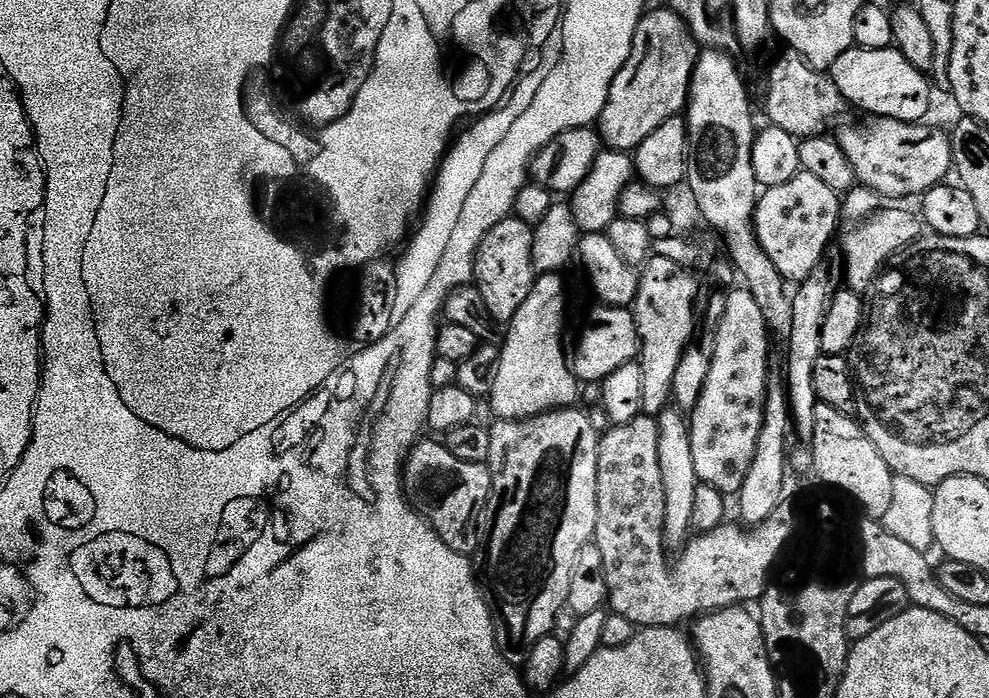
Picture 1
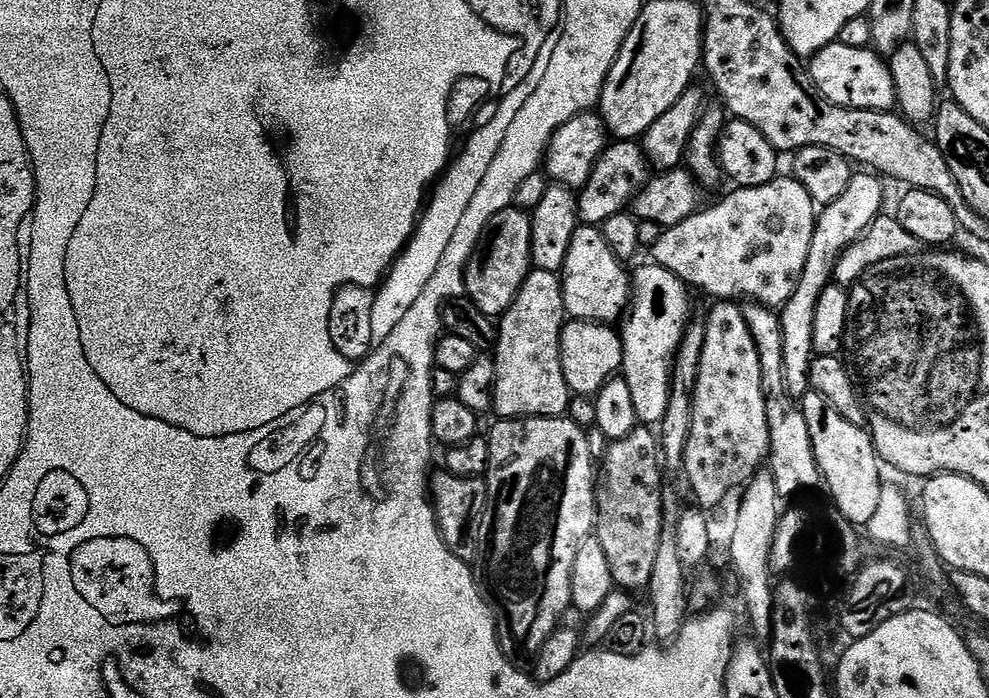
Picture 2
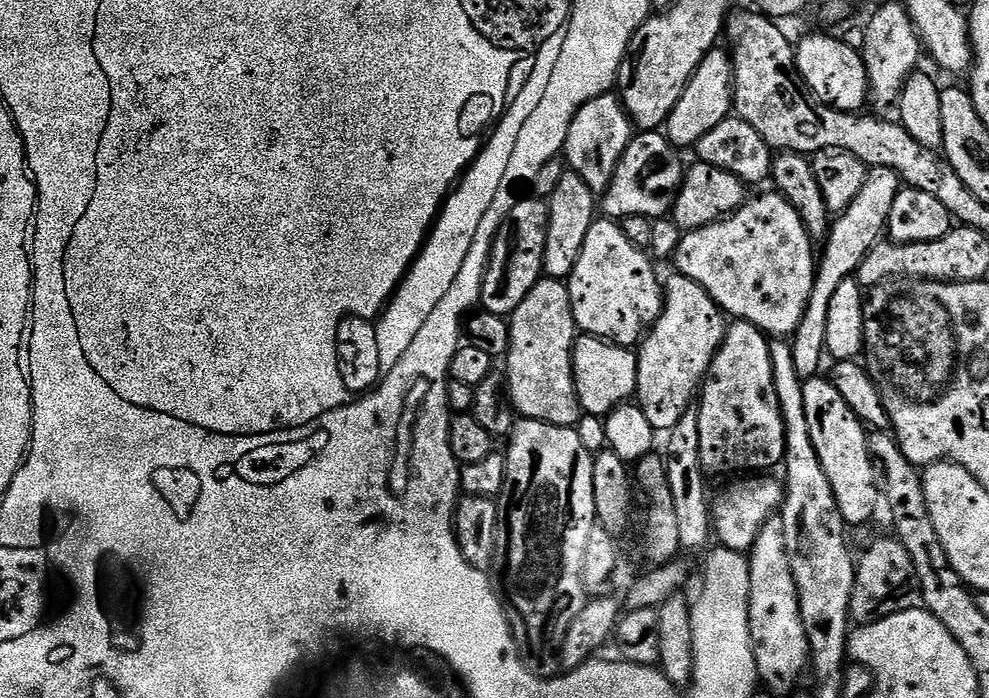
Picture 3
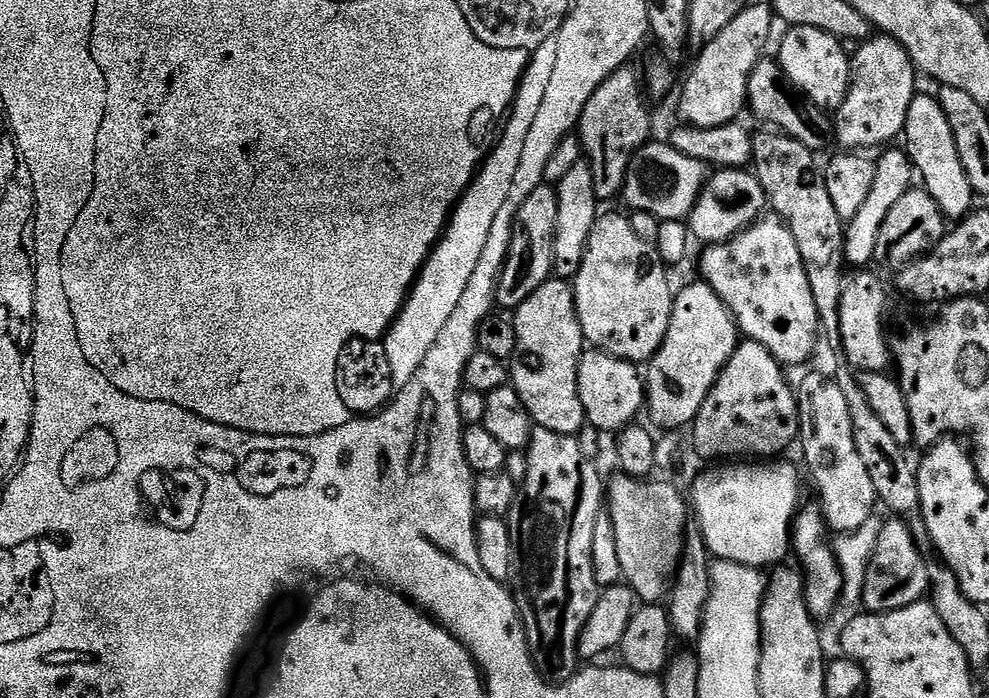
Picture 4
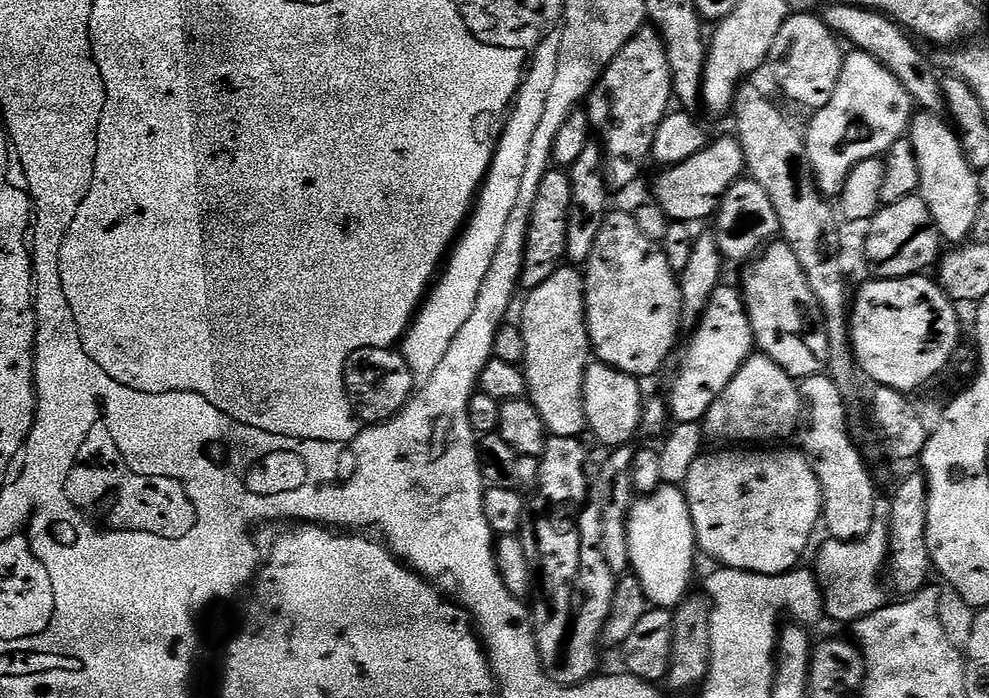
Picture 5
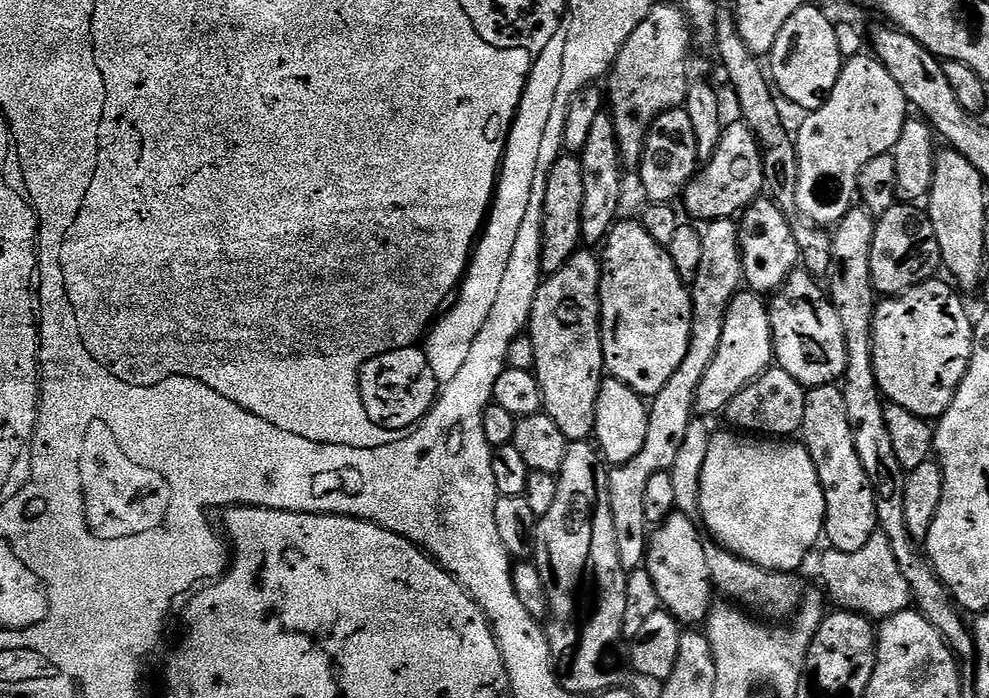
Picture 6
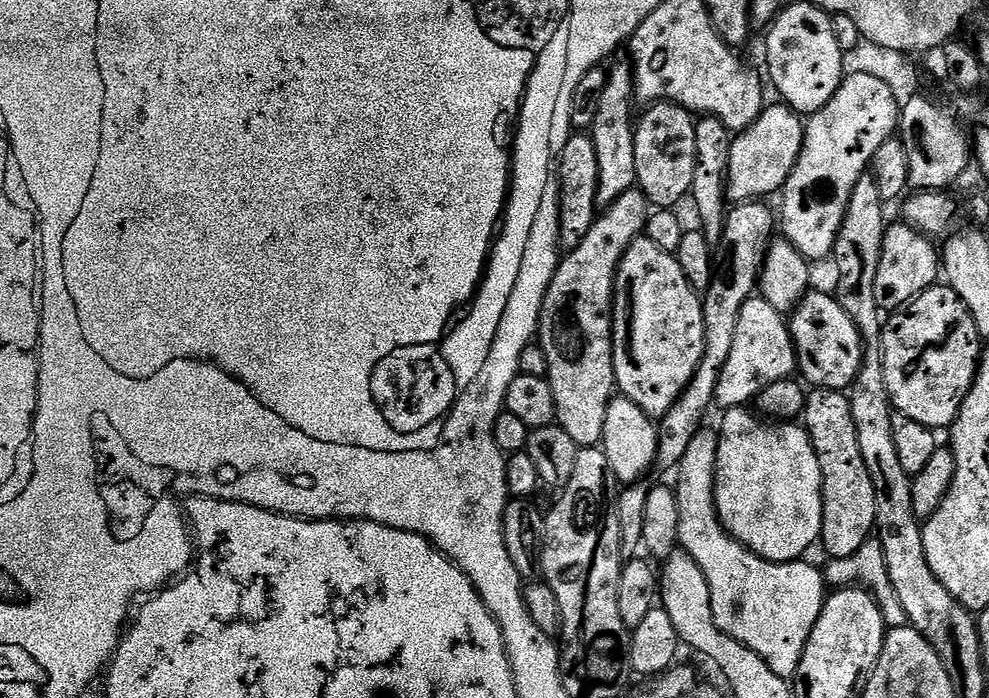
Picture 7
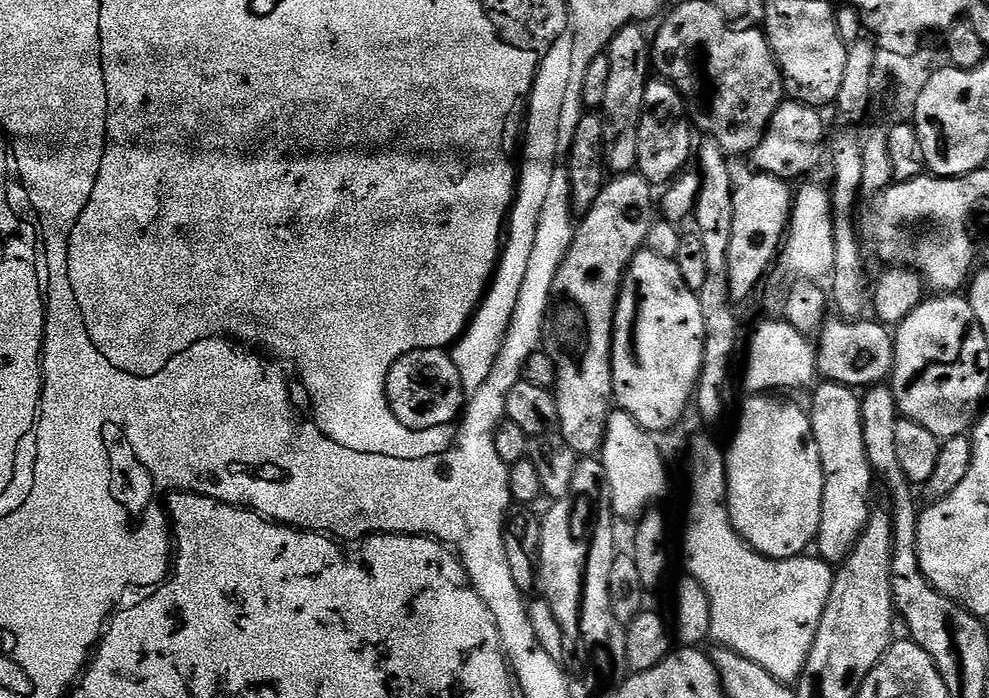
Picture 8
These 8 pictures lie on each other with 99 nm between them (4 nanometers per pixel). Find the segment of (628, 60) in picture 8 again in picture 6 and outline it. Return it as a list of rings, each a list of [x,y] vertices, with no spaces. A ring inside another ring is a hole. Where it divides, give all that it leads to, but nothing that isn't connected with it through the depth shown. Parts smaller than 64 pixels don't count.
[[[607,111],[598,114],[591,124],[585,148],[578,153],[582,162],[582,179],[585,182],[585,192],[582,198],[582,234],[581,241],[588,246],[603,245],[608,238],[608,232],[616,223],[620,212],[620,199],[624,196],[624,172],[618,138],[614,130],[614,122]]]

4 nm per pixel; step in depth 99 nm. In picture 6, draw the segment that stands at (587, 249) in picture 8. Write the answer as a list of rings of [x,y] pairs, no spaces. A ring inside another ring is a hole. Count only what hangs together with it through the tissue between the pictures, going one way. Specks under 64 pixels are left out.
[[[575,252],[562,270],[541,283],[526,329],[534,342],[534,373],[541,388],[542,411],[554,418],[570,442],[588,440],[595,433],[598,390],[606,379],[600,333],[602,260],[592,252]]]

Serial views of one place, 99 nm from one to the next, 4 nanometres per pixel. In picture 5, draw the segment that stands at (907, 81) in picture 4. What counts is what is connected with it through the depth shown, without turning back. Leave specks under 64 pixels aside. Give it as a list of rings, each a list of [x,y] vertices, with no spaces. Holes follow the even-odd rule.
[[[852,50],[845,55],[844,65],[840,71],[840,81],[830,102],[824,108],[815,109],[812,121],[806,128],[808,146],[808,163],[816,174],[816,184],[825,198],[839,198],[846,186],[846,178],[858,162],[866,162],[866,158],[883,157],[894,146],[894,142],[905,139],[914,115],[914,101],[906,90],[878,58],[859,50]]]

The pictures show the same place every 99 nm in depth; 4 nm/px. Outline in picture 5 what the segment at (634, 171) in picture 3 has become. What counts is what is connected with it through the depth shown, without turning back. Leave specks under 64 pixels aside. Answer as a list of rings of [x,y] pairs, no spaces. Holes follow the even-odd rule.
[[[731,135],[721,140],[713,139],[694,158],[686,158],[684,164],[674,164],[663,169],[656,180],[654,202],[661,207],[672,222],[697,222],[713,215],[720,207],[720,199],[736,180],[745,175],[744,151],[739,139]]]

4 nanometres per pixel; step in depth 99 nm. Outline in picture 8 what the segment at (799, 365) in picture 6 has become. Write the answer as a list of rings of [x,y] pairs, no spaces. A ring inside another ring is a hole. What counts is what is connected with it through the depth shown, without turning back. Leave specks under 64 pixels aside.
[[[868,318],[859,322],[835,319],[825,323],[818,333],[820,341],[815,341],[817,373],[825,381],[844,384],[853,390],[867,390],[874,384],[885,383],[891,377],[894,362],[893,333],[885,325],[871,319],[868,321]]]

